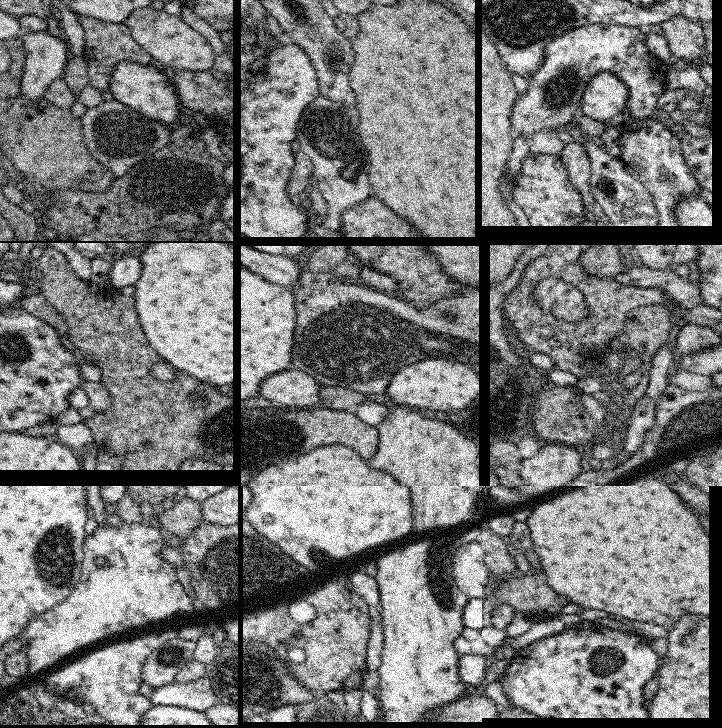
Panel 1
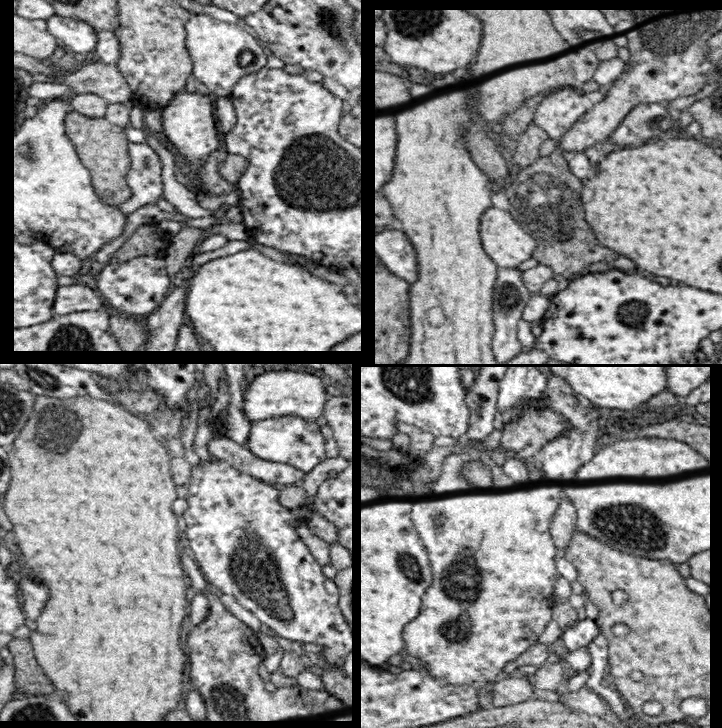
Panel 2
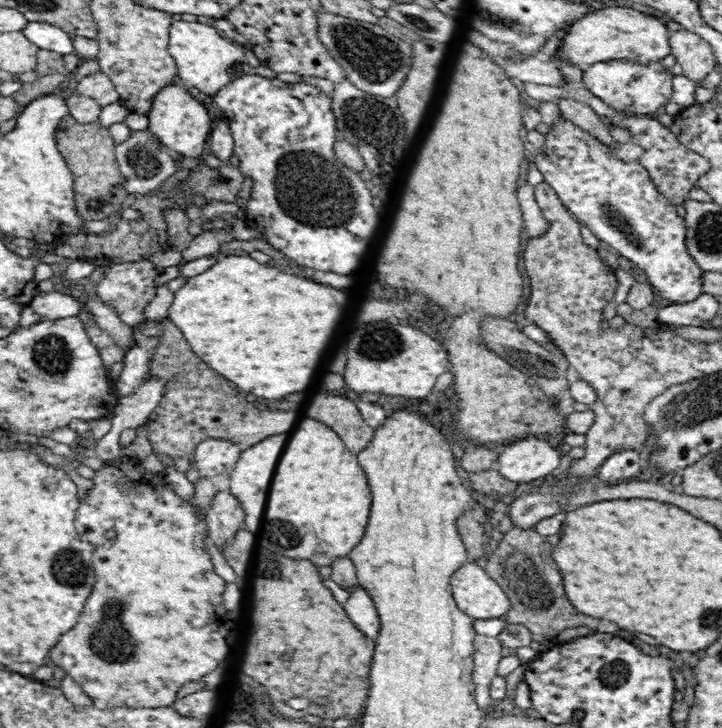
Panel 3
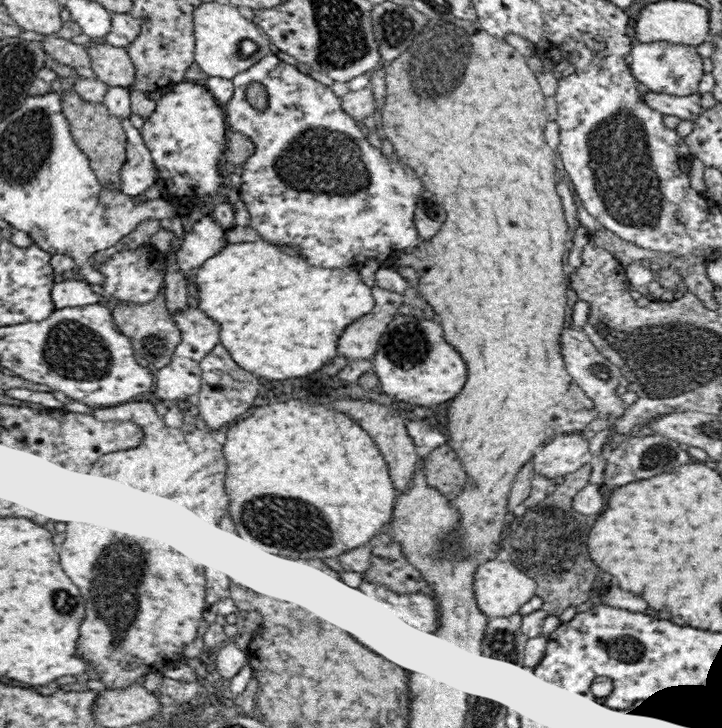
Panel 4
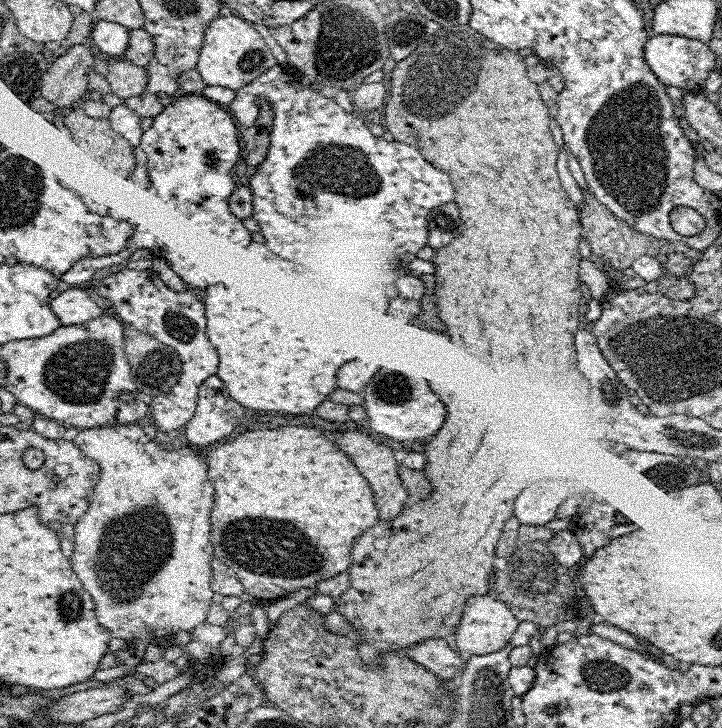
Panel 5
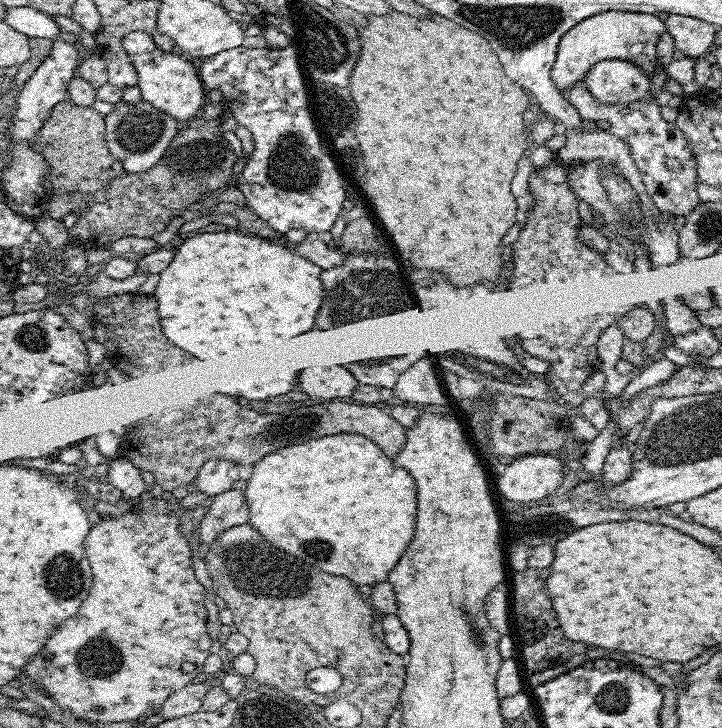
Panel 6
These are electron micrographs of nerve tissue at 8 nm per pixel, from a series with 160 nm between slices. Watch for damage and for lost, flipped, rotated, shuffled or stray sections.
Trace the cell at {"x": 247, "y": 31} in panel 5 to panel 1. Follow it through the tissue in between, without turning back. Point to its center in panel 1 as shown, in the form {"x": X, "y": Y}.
{"x": 166, "y": 38}

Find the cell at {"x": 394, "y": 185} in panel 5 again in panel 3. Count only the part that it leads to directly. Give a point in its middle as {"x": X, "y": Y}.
{"x": 310, "y": 207}

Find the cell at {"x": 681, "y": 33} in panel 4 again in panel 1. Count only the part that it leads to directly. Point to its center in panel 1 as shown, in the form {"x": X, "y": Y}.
{"x": 556, "y": 88}

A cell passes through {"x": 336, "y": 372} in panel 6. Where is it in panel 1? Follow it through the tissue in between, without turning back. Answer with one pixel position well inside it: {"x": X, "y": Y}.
{"x": 291, "y": 388}

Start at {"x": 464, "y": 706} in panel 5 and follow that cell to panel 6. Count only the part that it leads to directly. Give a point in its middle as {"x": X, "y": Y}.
{"x": 509, "y": 678}

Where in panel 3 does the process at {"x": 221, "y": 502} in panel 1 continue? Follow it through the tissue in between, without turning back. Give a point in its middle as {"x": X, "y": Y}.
{"x": 225, "y": 516}

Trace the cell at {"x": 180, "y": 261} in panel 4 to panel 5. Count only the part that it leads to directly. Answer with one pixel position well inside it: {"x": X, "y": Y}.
{"x": 191, "y": 150}

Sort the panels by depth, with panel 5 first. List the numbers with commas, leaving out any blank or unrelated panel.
5, 4, 2, 3, 6, 1

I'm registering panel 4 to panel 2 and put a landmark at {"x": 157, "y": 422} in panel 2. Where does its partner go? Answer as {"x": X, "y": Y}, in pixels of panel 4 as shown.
{"x": 532, "y": 48}

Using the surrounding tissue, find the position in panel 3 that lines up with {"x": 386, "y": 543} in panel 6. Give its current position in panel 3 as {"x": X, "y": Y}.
{"x": 348, "y": 525}

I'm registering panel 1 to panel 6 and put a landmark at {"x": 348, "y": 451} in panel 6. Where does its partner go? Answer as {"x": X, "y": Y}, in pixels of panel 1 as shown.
{"x": 331, "y": 463}

